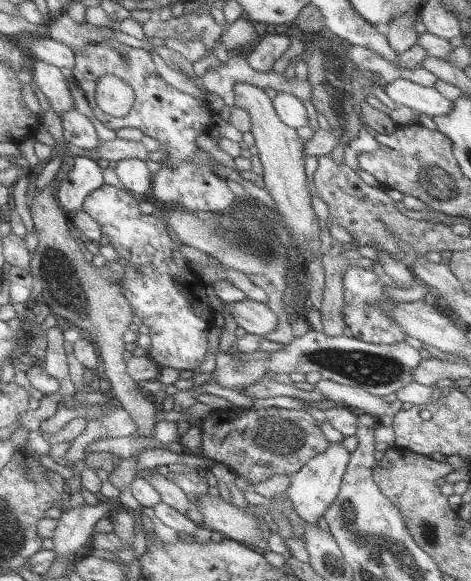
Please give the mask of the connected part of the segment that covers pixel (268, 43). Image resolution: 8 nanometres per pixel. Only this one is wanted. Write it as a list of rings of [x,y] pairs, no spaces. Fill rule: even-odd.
[[[266,34],[246,58],[248,65],[254,71],[269,73],[274,63],[287,51],[290,43],[289,36]]]

